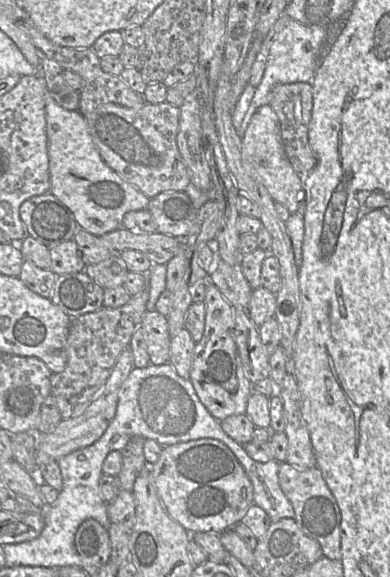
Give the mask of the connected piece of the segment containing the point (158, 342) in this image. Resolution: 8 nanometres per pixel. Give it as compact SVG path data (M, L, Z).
M147 311L140 328L144 334L151 365L169 363L172 335L166 316L157 311Z

